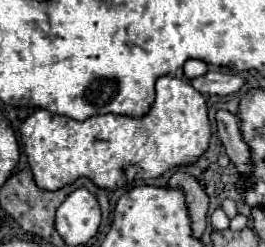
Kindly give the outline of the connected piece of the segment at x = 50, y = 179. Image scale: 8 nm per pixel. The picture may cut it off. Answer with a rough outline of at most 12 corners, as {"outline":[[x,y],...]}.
{"outline":[[189,80],[144,117],[38,109],[20,133],[36,185],[110,191],[194,165],[212,137]]}

